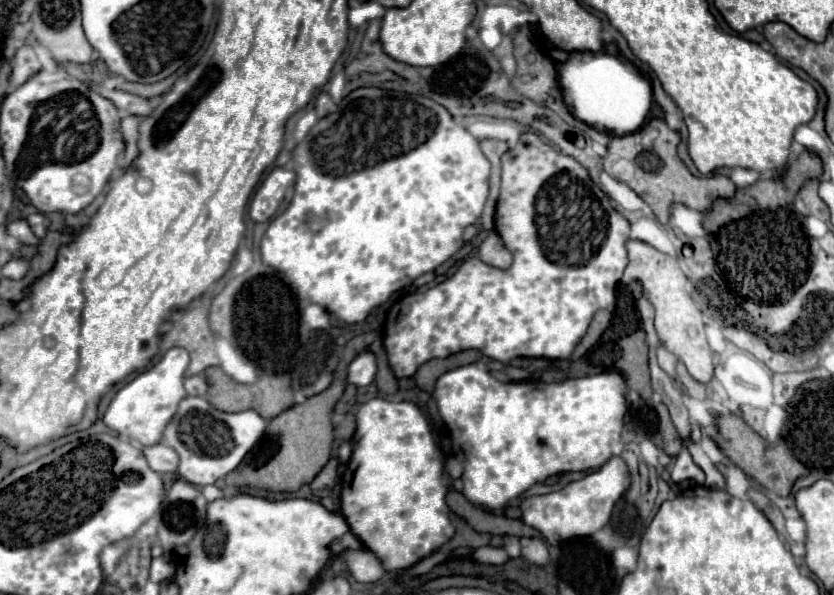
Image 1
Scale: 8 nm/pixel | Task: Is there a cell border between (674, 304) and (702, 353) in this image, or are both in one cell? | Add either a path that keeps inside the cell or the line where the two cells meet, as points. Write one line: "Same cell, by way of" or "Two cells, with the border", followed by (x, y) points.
Same cell, by way of (687, 342)

